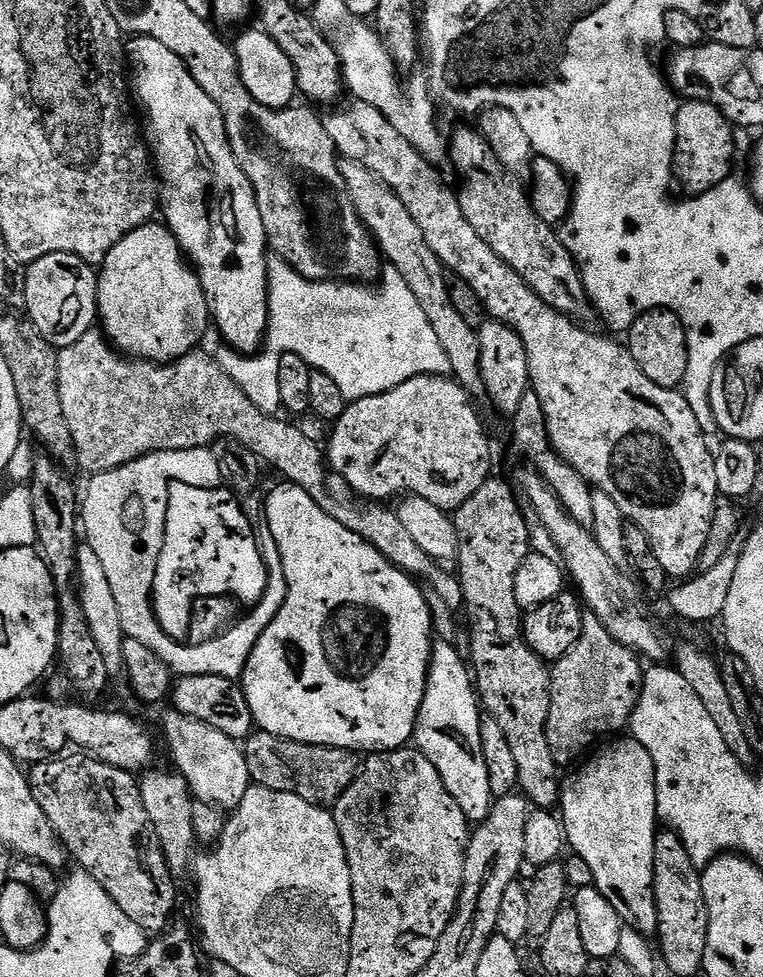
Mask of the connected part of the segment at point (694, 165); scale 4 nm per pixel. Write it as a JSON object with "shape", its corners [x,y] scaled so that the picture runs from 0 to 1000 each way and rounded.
{"shape":[[[896,102],[886,112],[883,137],[886,158],[883,180],[898,192],[903,202],[924,201],[936,190],[941,190],[953,180],[961,179],[959,163],[965,160],[965,139],[959,124],[924,102]]]}

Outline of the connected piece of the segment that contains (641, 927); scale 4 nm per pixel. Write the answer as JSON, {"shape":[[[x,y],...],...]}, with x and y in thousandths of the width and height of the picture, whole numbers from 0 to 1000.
{"shape":[[[807,755],[788,768],[782,774],[772,773],[765,783],[751,792],[750,795],[738,799],[734,809],[734,821],[731,824],[733,830],[737,832],[737,842],[739,845],[739,855],[742,864],[754,875],[763,878],[764,881],[773,886],[773,892],[777,895],[779,908],[793,917],[796,923],[805,927],[809,932],[810,940],[817,942],[817,945],[824,950],[830,950],[837,958],[851,960],[861,957],[860,949],[862,948],[862,927],[857,919],[857,866],[860,865],[860,854],[862,851],[862,836],[860,834],[860,789],[857,788],[857,776],[852,776],[852,768],[847,768],[847,764],[841,764],[841,759],[827,755]]]}

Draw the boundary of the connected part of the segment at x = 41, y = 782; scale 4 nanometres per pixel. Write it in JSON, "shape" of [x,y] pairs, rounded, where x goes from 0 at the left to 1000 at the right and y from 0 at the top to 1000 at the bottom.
{"shape":[[[94,772],[90,778],[64,776],[56,782],[43,782],[39,786],[42,812],[55,825],[60,837],[68,843],[79,858],[79,863],[92,873],[104,887],[118,894],[155,923],[155,931],[176,944],[180,952],[190,956],[208,956],[227,945],[225,932],[231,929],[231,905],[228,894],[220,887],[220,877],[207,862],[207,854],[202,850],[202,841],[197,841],[197,833],[191,833],[191,825],[186,821],[183,798],[174,791],[155,788],[149,784],[136,782],[132,778],[111,776],[105,772]]]}

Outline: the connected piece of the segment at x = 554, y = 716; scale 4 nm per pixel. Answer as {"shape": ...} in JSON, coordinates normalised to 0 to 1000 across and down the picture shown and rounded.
{"shape":[[[765,626],[758,657],[721,684],[723,709],[716,755],[730,779],[739,780],[744,770],[769,771],[781,753],[801,754],[827,742],[828,728],[844,701],[845,685],[839,680],[840,672],[799,650],[780,628]]]}

